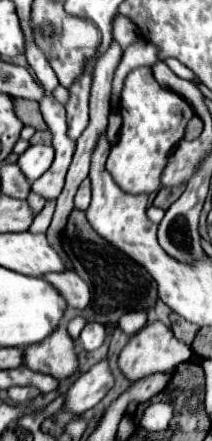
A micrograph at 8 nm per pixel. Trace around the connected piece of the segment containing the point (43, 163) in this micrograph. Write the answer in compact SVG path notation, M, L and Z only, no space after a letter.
M43 144L29 146L17 160L21 172L29 182L35 182L37 178L41 178L51 166L51 162L53 162L53 146L43 146Z

